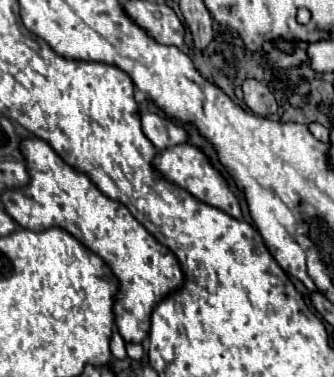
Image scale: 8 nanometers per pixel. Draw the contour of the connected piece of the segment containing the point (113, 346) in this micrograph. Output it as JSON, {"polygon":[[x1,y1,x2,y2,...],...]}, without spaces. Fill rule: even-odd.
{"polygon":[[114,330,112,334,110,341,110,349,113,357,115,357,116,359,122,360,127,357,126,342,117,330]]}

